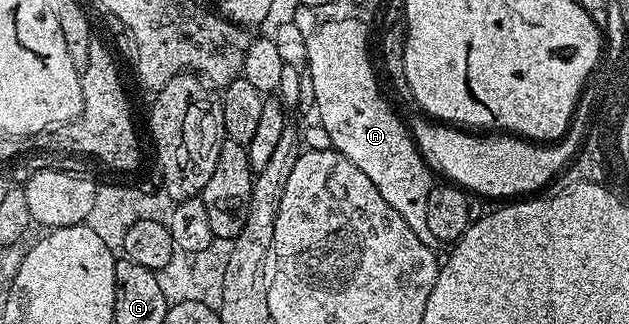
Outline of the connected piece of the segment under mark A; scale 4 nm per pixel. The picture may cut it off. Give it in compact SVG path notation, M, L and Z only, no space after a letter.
M342 18L342 20L326 20L318 24L314 29L309 29L306 37L308 54L306 62L308 65L308 88L314 91L314 104L318 107L318 120L326 131L329 147L334 151L344 154L356 170L362 171L372 186L380 190L380 198L412 226L412 230L421 240L431 239L427 223L427 201L428 194L436 185L435 173L425 156L414 141L413 135L405 119L401 120L396 113L390 109L388 101L382 97L378 89L378 80L374 77L374 68L370 65L370 52L366 49L366 43L370 36L366 33L367 25L357 19Z

